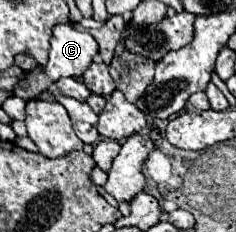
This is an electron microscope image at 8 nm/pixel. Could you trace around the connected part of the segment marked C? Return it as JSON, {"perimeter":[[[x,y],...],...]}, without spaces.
{"perimeter":[[[59,24],[53,28],[49,62],[45,74],[57,82],[59,78],[71,76],[81,78],[97,54],[97,42],[89,32],[77,30],[71,24]]]}

